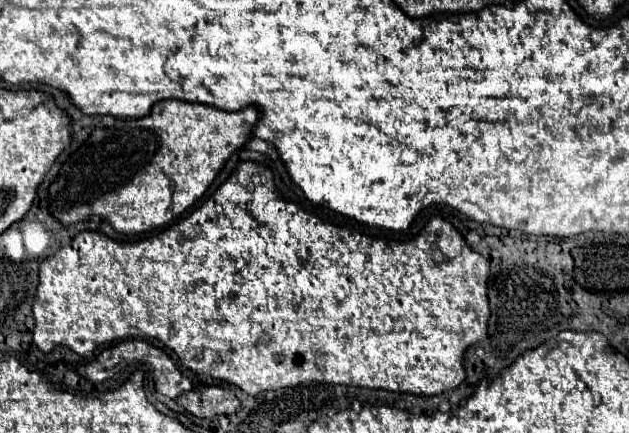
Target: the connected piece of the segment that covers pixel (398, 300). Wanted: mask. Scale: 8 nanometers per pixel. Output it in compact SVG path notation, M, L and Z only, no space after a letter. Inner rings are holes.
M243 162L229 180L199 208L189 216L169 225L159 234L141 238L135 242L119 242L101 232L83 230L79 232L69 246L61 248L55 256L47 258L39 266L39 288L33 304L33 342L41 352L51 352L55 346L69 346L83 358L91 358L95 348L125 338L145 338L169 344L177 360L191 368L197 374L225 380L239 386L243 392L255 396L263 390L277 390L285 386L297 386L307 380L347 384L347 386L367 386L383 388L391 392L411 392L411 394L439 394L451 390L463 382L463 352L469 344L481 340L487 330L489 320L489 302L487 302L487 274L489 264L483 256L473 252L463 236L441 217L433 217L427 226L407 242L387 244L385 240L373 240L361 232L341 228L329 222L323 222L315 214L305 212L301 206L285 200L273 182L273 172L265 164Z

